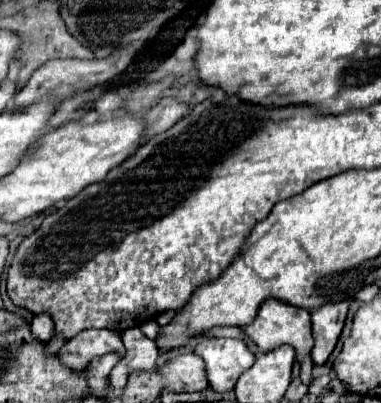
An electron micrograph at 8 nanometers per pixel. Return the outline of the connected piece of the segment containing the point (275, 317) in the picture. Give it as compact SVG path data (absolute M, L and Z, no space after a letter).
M270 300L268 304L262 304L260 310L258 310L258 316L254 320L254 324L250 324L248 328L244 328L244 332L258 344L258 348L262 352L270 352L270 350L276 350L284 344L292 346L296 350L296 360L300 362L300 376L302 376L302 382L304 384L310 384L312 380L312 358L310 358L310 350L314 346L314 338L312 338L312 324L310 324L310 312L302 310L302 308L296 308L296 306L290 306L290 304L284 304L284 302L276 302L276 300Z

